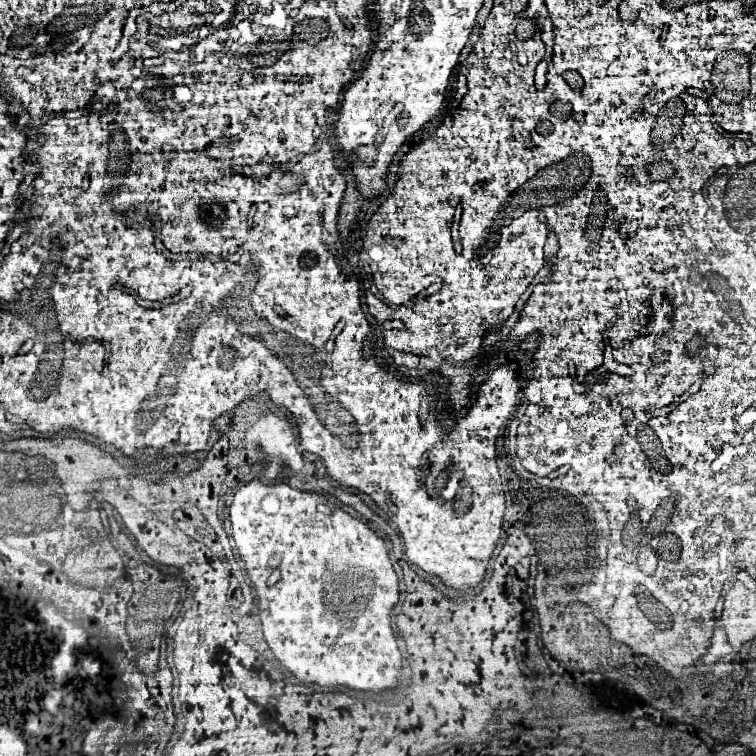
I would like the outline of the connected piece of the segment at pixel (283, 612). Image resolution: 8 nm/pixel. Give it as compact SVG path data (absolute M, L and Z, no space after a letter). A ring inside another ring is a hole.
M258 478L250 480L248 484L244 484L236 496L234 502L230 506L230 520L232 520L232 532L234 532L234 542L236 548L240 552L240 556L246 562L246 570L250 574L250 580L256 588L256 596L258 596L258 608L260 608L260 620L262 620L262 630L264 630L264 638L270 646L270 650L274 652L274 656L280 660L280 664L290 670L298 680L304 682L316 682L320 686L326 688L334 688L334 686L348 686L352 690L372 690L372 692L380 692L386 688L394 688L398 686L400 680L400 664L402 664L402 656L400 650L396 646L396 636L392 632L390 626L390 610L392 606L398 602L398 576L394 572L394 566L390 562L390 552L388 552L388 544L382 536L378 536L368 524L364 524L362 520L350 516L348 512L344 512L338 506L330 506L326 496L320 492L302 492L292 488L286 480L278 480L272 484L266 484ZM274 572L280 572L280 578L270 584L270 576Z

